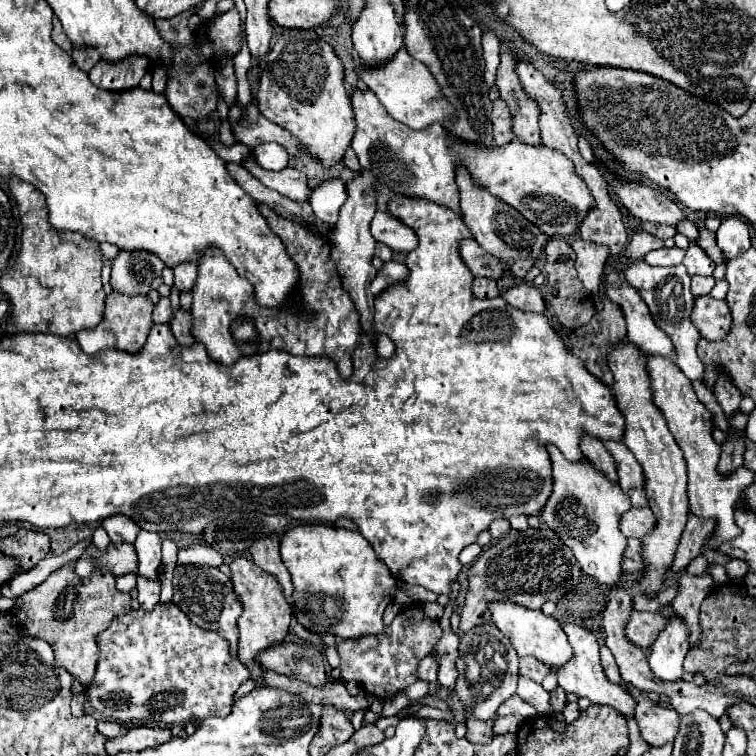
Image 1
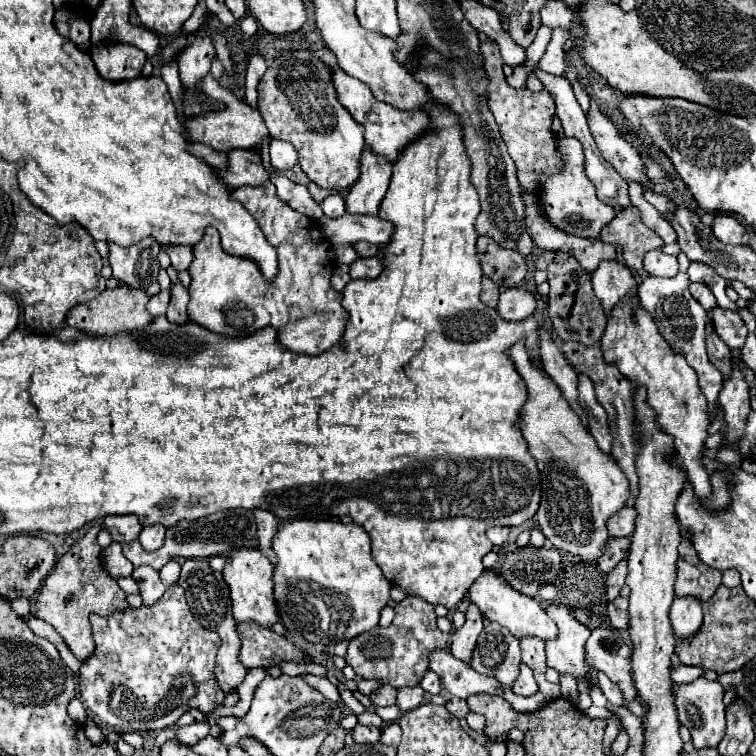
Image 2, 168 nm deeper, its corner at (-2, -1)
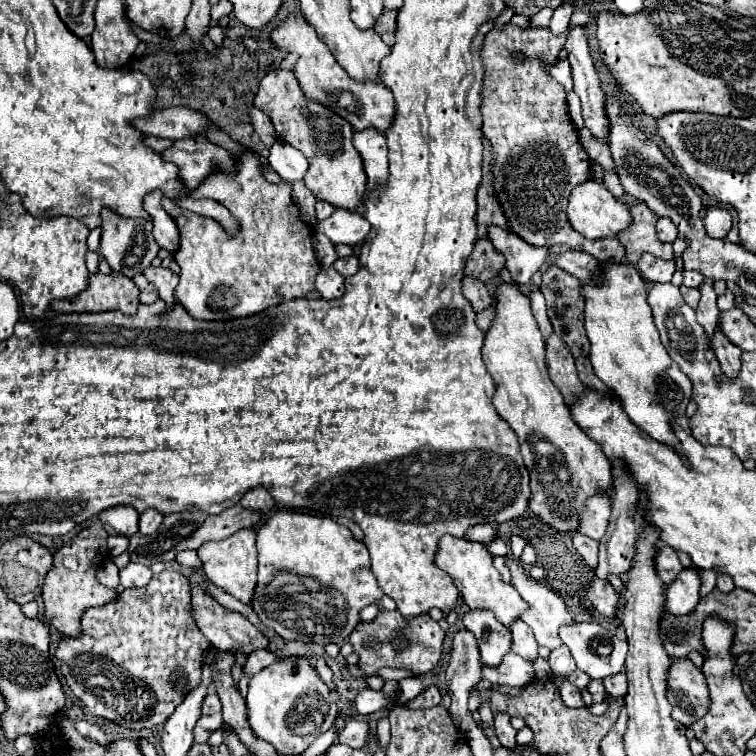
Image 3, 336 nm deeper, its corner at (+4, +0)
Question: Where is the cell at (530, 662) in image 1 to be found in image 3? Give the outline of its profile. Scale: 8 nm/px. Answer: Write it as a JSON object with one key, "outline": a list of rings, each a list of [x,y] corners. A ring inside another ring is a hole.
{"outline":[[[515,619],[515,623],[511,623],[509,629],[513,635],[513,651],[517,655],[521,655],[523,659],[535,661],[537,659],[537,641],[533,637],[533,631],[521,619]]]}

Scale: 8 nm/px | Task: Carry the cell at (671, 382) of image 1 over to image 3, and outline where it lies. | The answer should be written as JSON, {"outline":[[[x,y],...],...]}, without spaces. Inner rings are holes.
{"outline":[[[609,259],[599,261],[597,269],[599,269],[597,279],[581,283],[581,293],[585,295],[585,331],[591,343],[589,359],[595,369],[595,375],[617,395],[625,413],[637,427],[641,427],[653,439],[679,449],[679,441],[675,439],[675,433],[669,427],[669,423],[673,423],[677,415],[685,413],[691,397],[691,381],[667,355],[659,339],[659,331],[653,323],[651,307],[647,303],[647,283],[639,275],[637,267],[631,263],[615,263],[613,259]]]}

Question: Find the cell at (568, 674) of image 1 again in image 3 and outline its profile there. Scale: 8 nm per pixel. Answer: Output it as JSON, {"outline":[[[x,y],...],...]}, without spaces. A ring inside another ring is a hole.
{"outline":[[[507,559],[507,567],[511,571],[511,583],[515,585],[515,589],[519,591],[519,595],[523,597],[523,601],[529,605],[527,611],[521,615],[521,619],[533,629],[535,633],[535,639],[539,645],[545,645],[547,649],[555,649],[561,645],[561,639],[557,635],[559,627],[565,625],[565,623],[573,623],[573,617],[569,615],[565,603],[559,599],[559,595],[555,591],[551,591],[547,585],[539,583],[539,581],[533,581],[527,573],[525,573],[525,567],[521,565],[519,559]]]}

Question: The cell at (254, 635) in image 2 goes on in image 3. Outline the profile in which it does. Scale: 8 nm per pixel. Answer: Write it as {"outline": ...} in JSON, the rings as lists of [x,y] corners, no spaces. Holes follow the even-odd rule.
{"outline":[[[191,587],[191,613],[193,613],[193,619],[199,627],[199,631],[211,641],[211,645],[215,649],[221,649],[221,651],[241,649],[245,653],[251,653],[255,649],[267,649],[267,637],[257,627],[253,627],[241,613],[219,605],[201,587]]]}

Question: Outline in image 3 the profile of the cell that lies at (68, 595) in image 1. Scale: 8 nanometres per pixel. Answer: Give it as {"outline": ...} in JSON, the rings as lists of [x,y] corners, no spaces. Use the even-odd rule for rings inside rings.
{"outline":[[[95,521],[89,527],[85,527],[83,531],[79,531],[79,535],[75,535],[67,545],[63,545],[53,555],[53,567],[45,575],[41,595],[43,595],[43,603],[45,603],[45,619],[59,633],[63,633],[67,637],[77,637],[83,611],[93,605],[105,605],[117,597],[117,593],[113,589],[101,585],[95,579],[95,571],[97,571],[99,563],[103,561],[103,555],[109,555],[109,551],[107,551],[107,533],[105,533],[101,521]]]}

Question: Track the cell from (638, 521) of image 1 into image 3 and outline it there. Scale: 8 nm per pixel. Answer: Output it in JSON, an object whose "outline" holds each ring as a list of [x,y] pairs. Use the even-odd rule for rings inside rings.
{"outline":[[[593,495],[587,499],[587,511],[579,517],[577,533],[583,533],[595,541],[599,541],[609,525],[611,515],[611,501],[601,495]]]}

